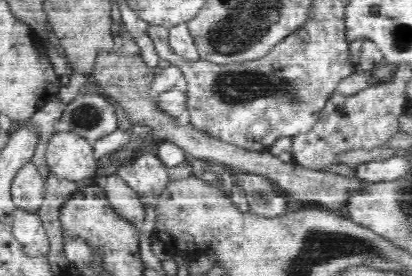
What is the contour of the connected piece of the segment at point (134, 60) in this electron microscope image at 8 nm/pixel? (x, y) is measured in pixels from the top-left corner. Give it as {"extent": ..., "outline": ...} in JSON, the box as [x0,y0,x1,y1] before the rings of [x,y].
{"extent":[91,20,365,212],"outline":[[[112,20],[110,32],[113,38],[112,48],[98,50],[94,64],[92,64],[91,76],[104,92],[122,106],[130,124],[150,128],[156,141],[160,143],[172,142],[183,149],[186,155],[192,159],[202,158],[221,162],[234,172],[264,174],[278,184],[278,187],[293,200],[319,203],[323,208],[337,212],[345,210],[348,194],[352,190],[362,188],[365,184],[358,179],[334,175],[326,170],[304,168],[296,162],[282,162],[268,150],[256,152],[242,149],[240,146],[233,146],[221,138],[212,136],[208,131],[198,128],[191,123],[187,116],[181,118],[166,112],[161,108],[161,95],[153,88],[153,82],[159,74],[154,70],[155,66],[150,66],[144,60],[138,41],[129,33],[122,21]]]}

